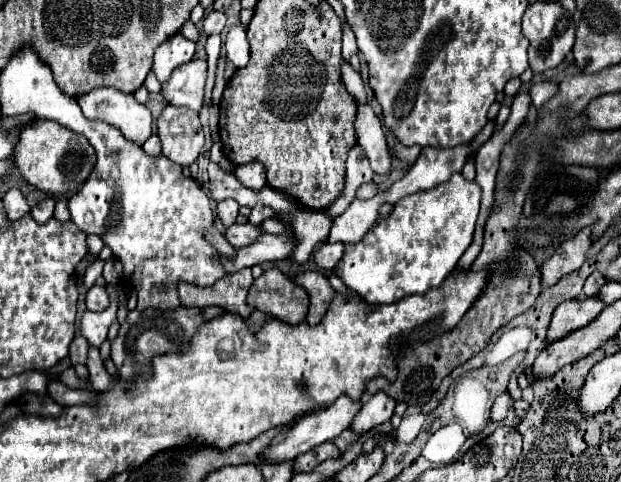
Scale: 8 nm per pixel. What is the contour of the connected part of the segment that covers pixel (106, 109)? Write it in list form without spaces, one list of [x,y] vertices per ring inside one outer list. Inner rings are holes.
[[[108,86],[94,88],[76,100],[86,118],[102,120],[118,128],[128,140],[140,146],[152,134],[152,114],[132,94],[122,94],[116,88]]]

